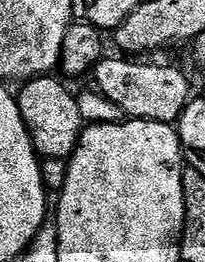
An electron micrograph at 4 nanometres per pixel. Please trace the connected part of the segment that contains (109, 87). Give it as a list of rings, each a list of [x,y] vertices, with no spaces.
[[[105,57],[95,67],[93,80],[98,92],[119,107],[124,116],[178,124],[189,102],[186,73],[175,67],[162,67],[159,63],[139,63],[143,61],[131,57],[118,58]]]

